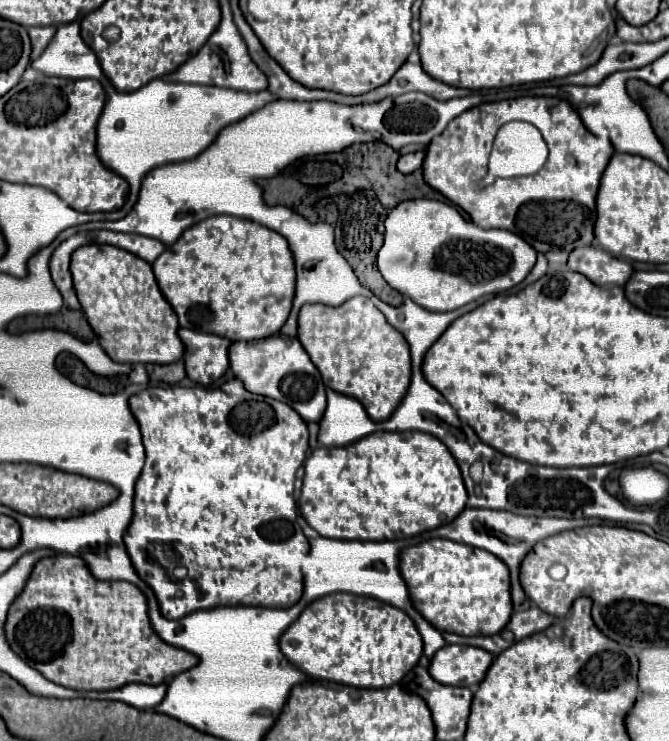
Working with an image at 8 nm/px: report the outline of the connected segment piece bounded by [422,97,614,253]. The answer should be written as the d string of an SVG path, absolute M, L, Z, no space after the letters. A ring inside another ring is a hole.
M520 97L506 99L498 103L482 103L470 111L464 111L454 119L438 139L432 139L424 159L424 179L430 187L440 191L452 203L460 205L472 221L482 229L506 229L514 235L526 239L538 253L550 251L574 251L578 247L586 247L594 243L594 223L596 223L596 195L600 187L600 177L614 155L614 145L608 139L592 135L582 119L576 115L576 109L562 97ZM508 121L528 121L532 123L544 137L548 145L548 161L536 175L528 175L522 179L496 179L490 187L478 187L480 179L486 177L488 171L488 155L494 143L498 129Z

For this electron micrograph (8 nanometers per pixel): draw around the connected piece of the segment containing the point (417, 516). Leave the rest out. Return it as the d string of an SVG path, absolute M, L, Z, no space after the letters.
M422 431L370 433L346 447L318 447L304 463L304 485L298 499L308 525L322 537L384 541L414 537L450 523L466 507L468 495L456 459L434 435Z

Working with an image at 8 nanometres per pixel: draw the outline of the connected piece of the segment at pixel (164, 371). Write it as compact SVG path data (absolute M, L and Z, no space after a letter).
M176 361L172 365L146 365L148 377L154 381L166 381L166 383L178 383L186 377L186 369L182 361Z

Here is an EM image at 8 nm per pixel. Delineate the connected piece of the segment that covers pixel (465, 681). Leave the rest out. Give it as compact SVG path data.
M444 645L430 663L430 675L444 685L476 687L482 683L494 655L470 645Z

